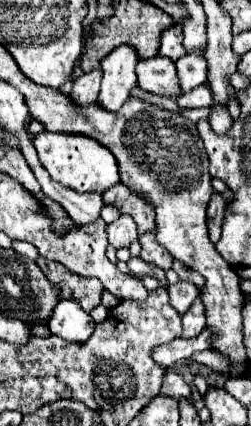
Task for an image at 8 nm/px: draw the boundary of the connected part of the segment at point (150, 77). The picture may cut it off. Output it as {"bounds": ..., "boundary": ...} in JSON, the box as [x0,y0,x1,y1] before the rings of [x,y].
{"bounds":[136,55,180,95],"boundary":[[[162,55],[152,59],[140,59],[136,65],[138,87],[158,95],[180,95],[180,87],[176,83],[176,67],[174,61]]]}

